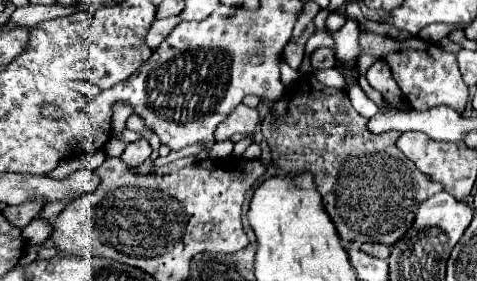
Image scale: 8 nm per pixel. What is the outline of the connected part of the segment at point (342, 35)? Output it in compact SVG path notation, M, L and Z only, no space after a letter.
M347 21L341 31L329 33L335 39L337 57L341 59L341 73L345 79L355 79L351 65L353 59L359 55L359 25L355 21Z

